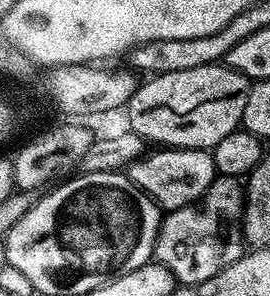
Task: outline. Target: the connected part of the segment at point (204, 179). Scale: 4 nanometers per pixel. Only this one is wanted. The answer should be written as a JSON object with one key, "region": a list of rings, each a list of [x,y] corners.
{"region":[[[163,147],[159,151],[160,153],[155,153],[152,157],[147,157],[148,155],[140,156],[139,160],[132,161],[130,165],[126,166],[125,172],[128,179],[138,189],[147,193],[151,200],[163,211],[180,209],[200,200],[204,191],[212,185],[217,176],[212,154],[205,149],[176,149],[174,147]]]}

